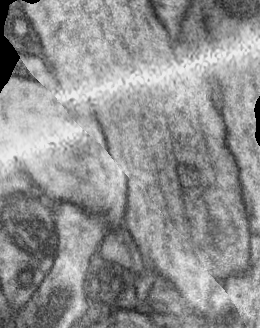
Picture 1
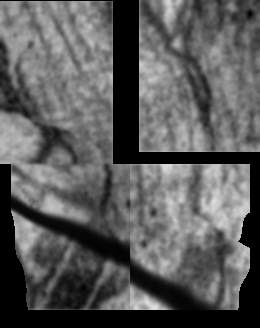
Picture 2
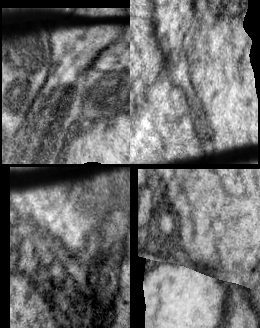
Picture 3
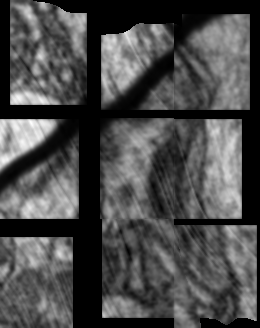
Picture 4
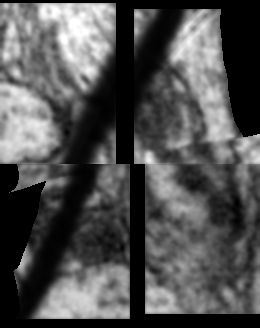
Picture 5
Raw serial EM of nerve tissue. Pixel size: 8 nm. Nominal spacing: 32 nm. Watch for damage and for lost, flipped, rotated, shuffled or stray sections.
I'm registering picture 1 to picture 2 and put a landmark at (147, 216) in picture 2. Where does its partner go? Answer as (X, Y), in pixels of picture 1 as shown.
(164, 182)

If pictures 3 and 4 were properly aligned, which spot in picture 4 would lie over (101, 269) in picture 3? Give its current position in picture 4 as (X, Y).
(204, 265)

